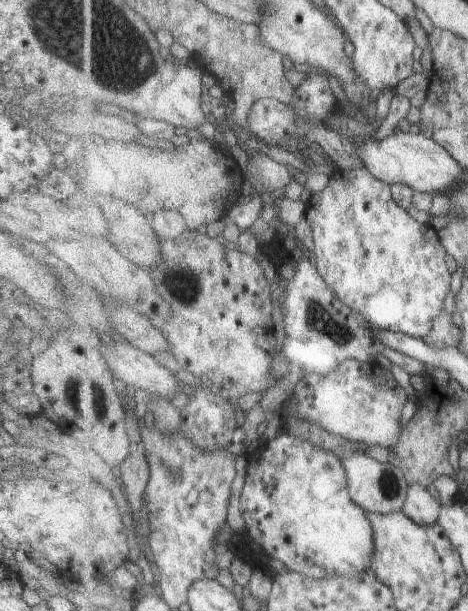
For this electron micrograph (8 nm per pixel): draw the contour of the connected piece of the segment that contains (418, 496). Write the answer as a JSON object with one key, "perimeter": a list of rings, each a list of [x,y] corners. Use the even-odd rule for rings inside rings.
{"perimeter":[[[424,482],[411,486],[405,512],[411,520],[423,525],[437,524],[443,510],[444,502],[438,500]]]}

